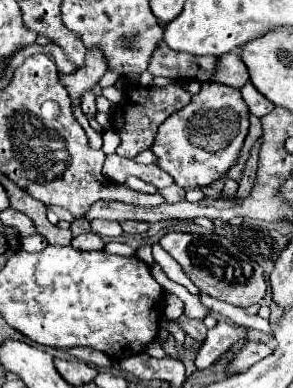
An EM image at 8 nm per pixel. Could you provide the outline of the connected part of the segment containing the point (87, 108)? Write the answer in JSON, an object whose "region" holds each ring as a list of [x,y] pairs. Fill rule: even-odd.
{"region":[[[85,91],[81,95],[81,109],[85,115],[95,115],[97,109],[95,109],[95,93],[93,91]]]}

